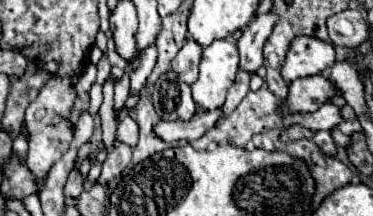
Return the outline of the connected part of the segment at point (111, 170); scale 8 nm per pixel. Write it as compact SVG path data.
M116 142L116 148L108 154L106 162L104 162L104 168L102 168L102 174L100 174L100 182L104 186L108 186L114 178L118 178L124 168L130 164L132 160L132 150L130 146L122 144L122 142Z

